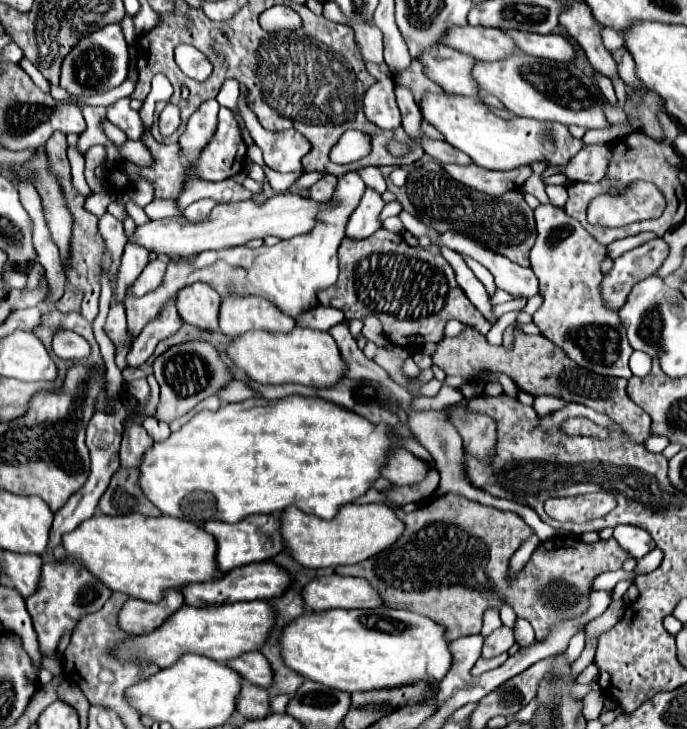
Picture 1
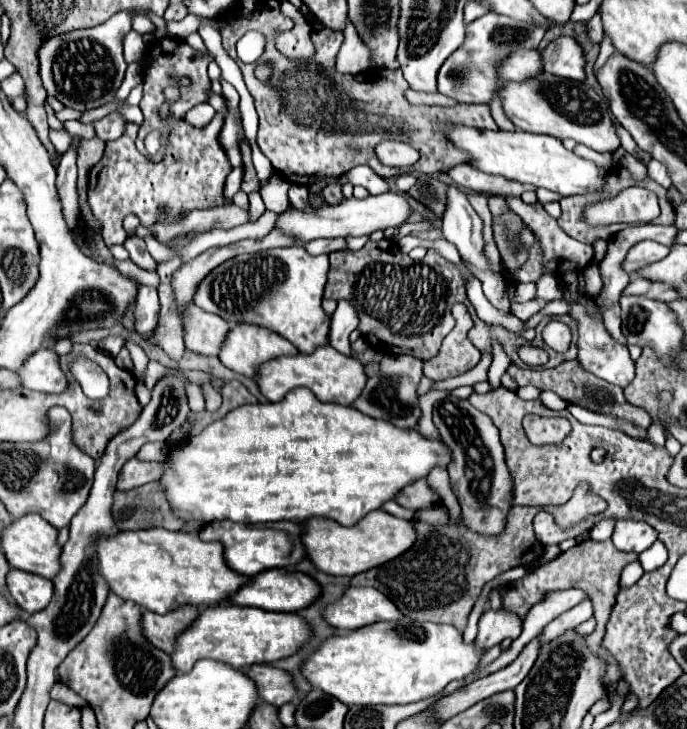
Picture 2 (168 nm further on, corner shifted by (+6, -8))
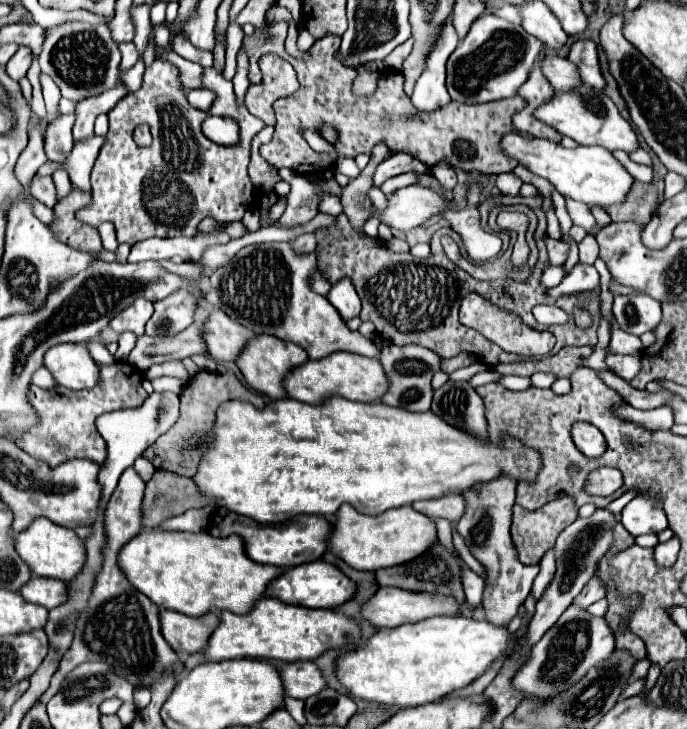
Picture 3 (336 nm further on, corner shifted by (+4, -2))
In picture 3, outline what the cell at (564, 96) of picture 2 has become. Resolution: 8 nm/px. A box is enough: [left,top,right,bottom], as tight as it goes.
[533,84,639,152]

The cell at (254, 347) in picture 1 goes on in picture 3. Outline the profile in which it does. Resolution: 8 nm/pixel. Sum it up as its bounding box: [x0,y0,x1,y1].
[283,352,387,404]

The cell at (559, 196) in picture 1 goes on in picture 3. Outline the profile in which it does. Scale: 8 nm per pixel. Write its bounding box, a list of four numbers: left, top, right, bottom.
[565,198,595,232]

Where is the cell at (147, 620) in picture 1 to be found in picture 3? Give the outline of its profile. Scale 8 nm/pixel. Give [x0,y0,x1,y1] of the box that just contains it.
[159,610,219,654]

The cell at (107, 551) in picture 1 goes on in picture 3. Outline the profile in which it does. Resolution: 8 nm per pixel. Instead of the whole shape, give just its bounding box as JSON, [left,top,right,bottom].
[119,528,281,616]

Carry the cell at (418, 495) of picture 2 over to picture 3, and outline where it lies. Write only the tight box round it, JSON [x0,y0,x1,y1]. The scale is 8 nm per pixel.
[411,494,465,522]

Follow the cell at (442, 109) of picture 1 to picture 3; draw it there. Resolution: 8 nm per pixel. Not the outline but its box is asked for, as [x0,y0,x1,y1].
[499,132,635,206]

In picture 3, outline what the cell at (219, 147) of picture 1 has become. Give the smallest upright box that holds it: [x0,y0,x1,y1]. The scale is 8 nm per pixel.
[81,60,265,244]

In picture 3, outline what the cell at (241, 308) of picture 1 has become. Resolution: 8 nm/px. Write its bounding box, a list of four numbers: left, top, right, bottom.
[235,334,309,398]

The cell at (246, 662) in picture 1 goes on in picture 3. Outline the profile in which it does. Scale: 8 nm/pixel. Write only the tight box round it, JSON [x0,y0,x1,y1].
[279,662,325,700]

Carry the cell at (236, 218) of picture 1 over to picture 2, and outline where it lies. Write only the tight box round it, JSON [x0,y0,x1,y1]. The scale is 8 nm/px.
[275,192,411,242]

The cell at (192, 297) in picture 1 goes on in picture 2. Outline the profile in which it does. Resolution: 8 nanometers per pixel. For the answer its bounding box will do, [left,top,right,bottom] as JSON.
[185,304,231,356]

